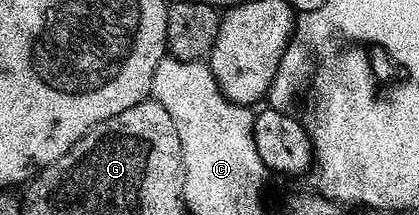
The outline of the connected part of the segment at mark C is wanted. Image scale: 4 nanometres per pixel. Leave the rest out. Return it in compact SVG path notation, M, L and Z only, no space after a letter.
M171 56L164 57L158 68L154 68L151 97L170 112L170 120L174 120L174 128L178 128L184 161L184 194L224 194L224 198L256 194L256 198L266 198L266 171L258 156L258 148L254 148L253 119L245 107L234 106L225 98L207 61L183 62Z

